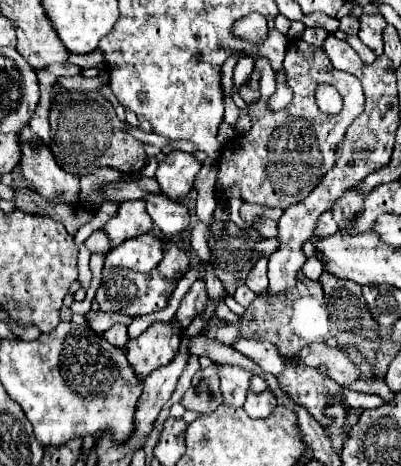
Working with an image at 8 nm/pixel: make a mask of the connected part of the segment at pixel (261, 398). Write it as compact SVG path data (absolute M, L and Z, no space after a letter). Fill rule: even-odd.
M263 391L263 393L247 393L247 401L243 405L243 409L253 417L253 419L261 419L267 417L273 409L277 407L277 399L271 391Z

